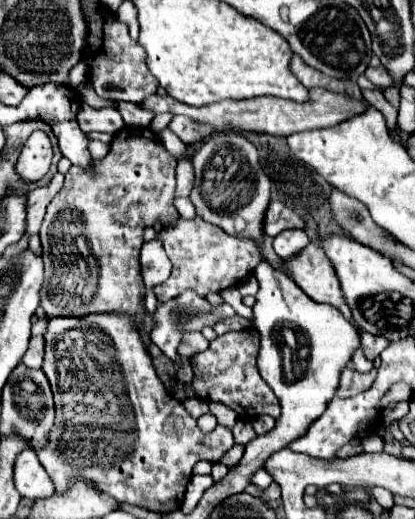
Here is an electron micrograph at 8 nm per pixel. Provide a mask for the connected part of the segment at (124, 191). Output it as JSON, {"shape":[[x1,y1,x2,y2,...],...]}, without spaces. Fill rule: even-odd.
{"shape":[[123,127,121,133,115,135,111,149,107,153,107,157,93,161,93,165,97,165,97,173,89,175,89,173,81,173,81,169,71,167,65,173,65,183,63,189,53,197,53,201,47,207,43,225,41,225,41,245,43,245,43,263,45,263,45,283,41,289,41,307,45,309,45,313,49,317,77,317,77,315,91,315,91,313,121,313,131,317,131,321,135,323,135,329,141,335,141,341,145,345,145,349,151,345,151,331,155,327,153,317,147,313,143,299,145,299,145,285,143,285,143,277,141,277,141,267,139,267,139,251,143,245,143,229,153,225,155,221,161,221,163,225,167,225,169,221,173,221,173,217,177,217,179,213,173,209,173,193,175,193,175,165,177,159,173,155,167,153,165,145,161,143,159,135,155,135,151,129,145,127]]}

